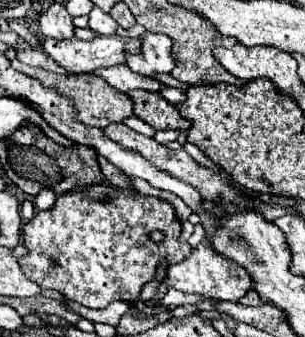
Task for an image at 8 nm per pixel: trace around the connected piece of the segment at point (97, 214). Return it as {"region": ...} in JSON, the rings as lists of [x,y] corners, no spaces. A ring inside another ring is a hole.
{"region":[[[112,185],[74,189],[74,193],[64,193],[56,199],[54,209],[38,211],[22,231],[24,245],[28,249],[26,257],[22,257],[20,267],[24,275],[34,281],[40,289],[56,289],[68,301],[76,301],[90,309],[104,309],[112,301],[124,301],[134,305],[140,299],[142,287],[154,281],[156,267],[166,261],[174,265],[192,253],[188,243],[180,243],[182,225],[174,213],[174,207],[156,197],[136,195],[132,197],[124,189],[116,189]],[[152,233],[164,233],[162,241],[152,241]]]}

